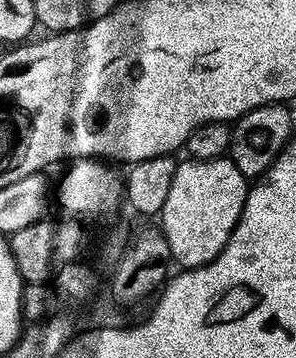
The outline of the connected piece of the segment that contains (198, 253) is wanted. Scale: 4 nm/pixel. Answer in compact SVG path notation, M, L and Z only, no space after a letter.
M191 159L179 162L176 167L176 177L172 177L172 190L168 192L168 201L164 201L164 209L160 216L160 228L170 246L170 258L182 269L202 267L212 262L222 252L224 245L228 245L228 237L236 229L240 221L240 213L246 204L248 180L236 169L236 165L229 159Z

